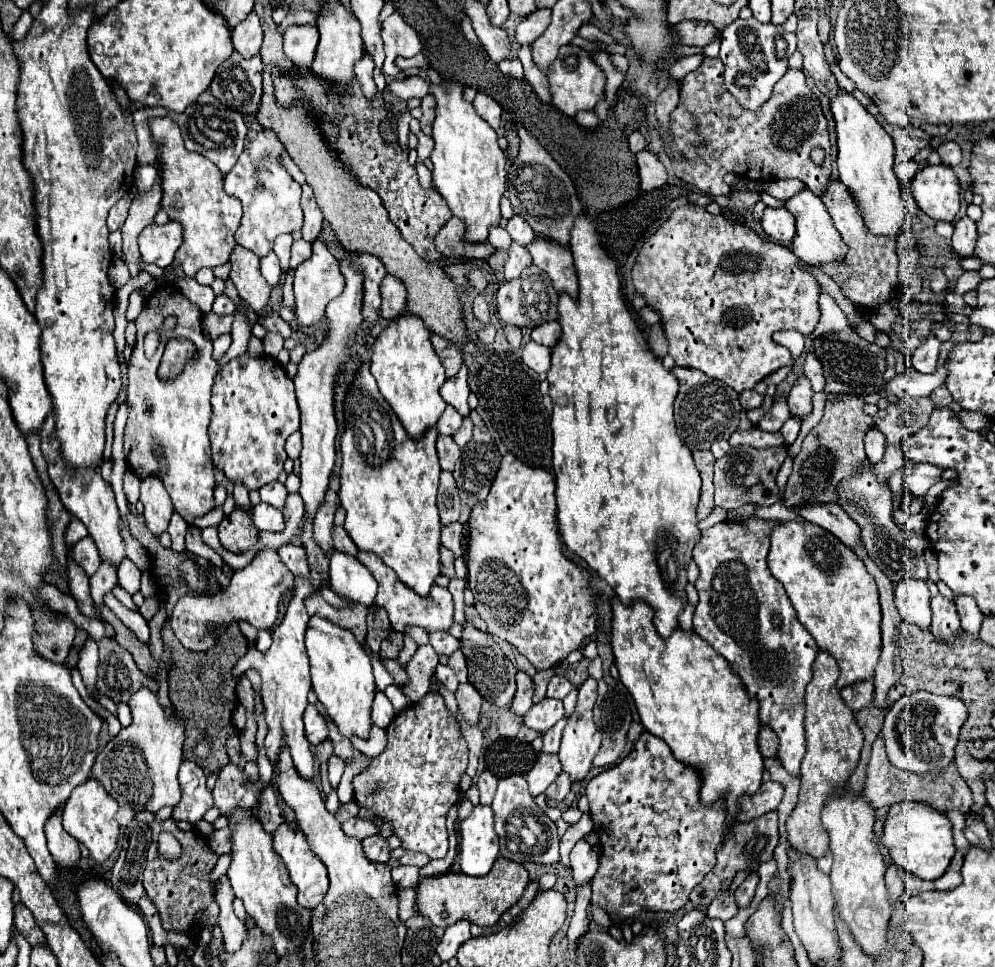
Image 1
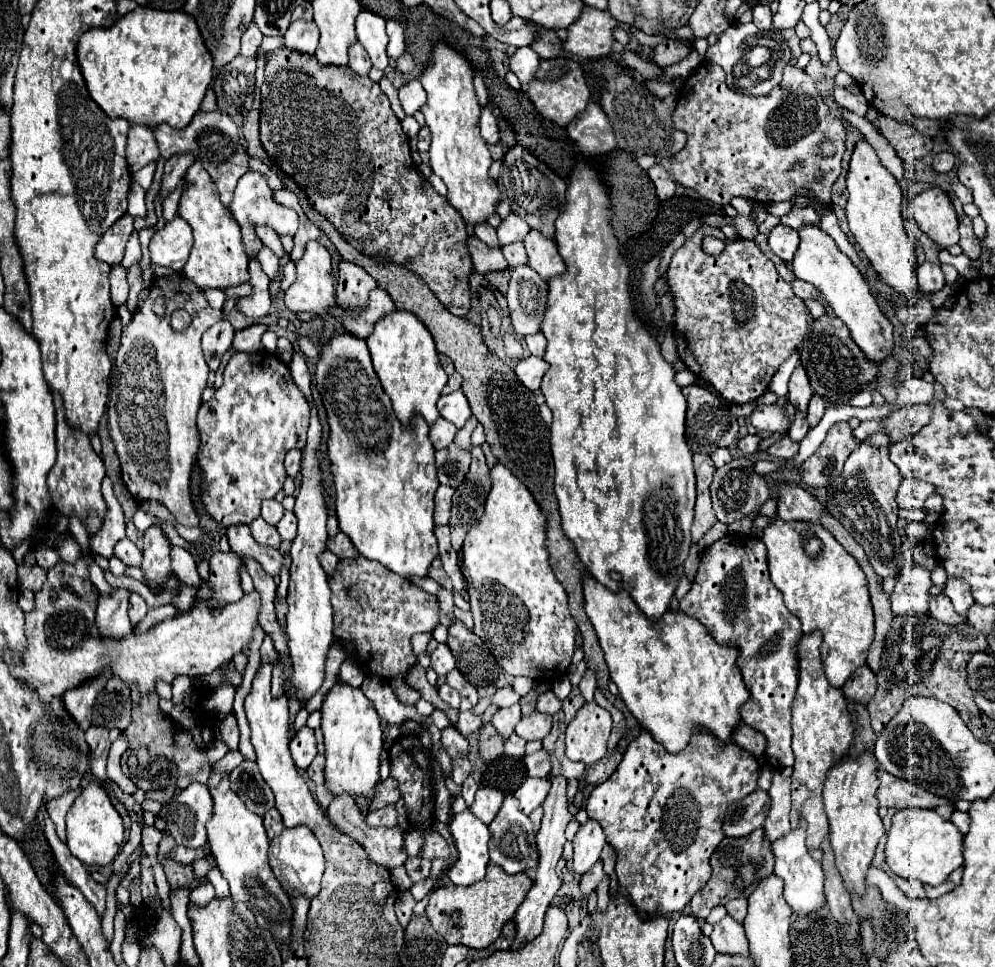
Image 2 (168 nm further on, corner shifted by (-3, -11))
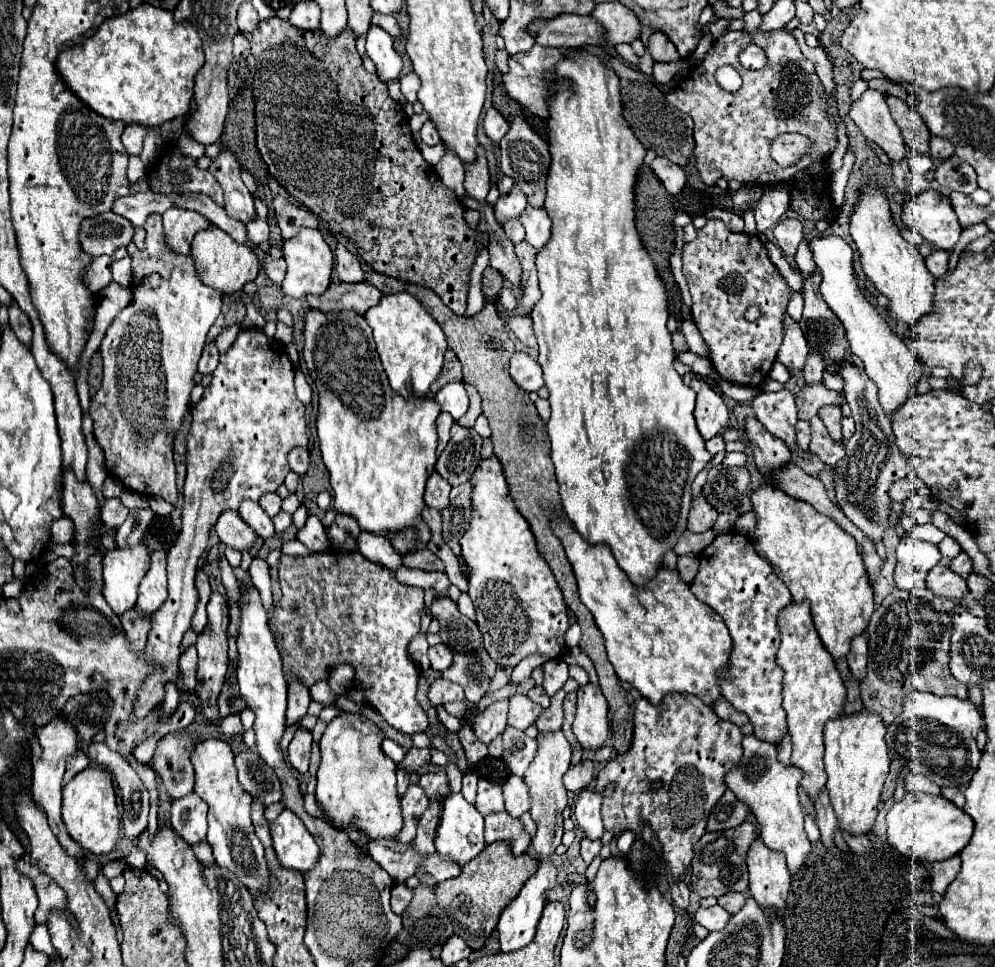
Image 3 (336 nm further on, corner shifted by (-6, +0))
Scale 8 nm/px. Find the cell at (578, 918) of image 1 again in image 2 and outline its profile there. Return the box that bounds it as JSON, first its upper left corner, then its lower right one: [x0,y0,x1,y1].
[581,861,605,899]

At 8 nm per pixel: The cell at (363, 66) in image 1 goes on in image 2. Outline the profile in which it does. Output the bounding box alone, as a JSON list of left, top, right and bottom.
[349,43,371,75]

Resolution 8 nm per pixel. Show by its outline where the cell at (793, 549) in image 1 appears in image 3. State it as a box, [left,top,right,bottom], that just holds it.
[750,484,874,658]

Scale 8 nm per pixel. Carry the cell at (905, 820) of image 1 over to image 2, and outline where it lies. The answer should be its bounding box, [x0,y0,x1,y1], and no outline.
[887,809,963,885]

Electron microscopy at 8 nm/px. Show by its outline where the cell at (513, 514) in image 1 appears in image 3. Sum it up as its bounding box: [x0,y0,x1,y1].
[460,456,570,668]

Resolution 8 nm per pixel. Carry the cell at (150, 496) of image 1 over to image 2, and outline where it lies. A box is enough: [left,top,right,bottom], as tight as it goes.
[143,525,171,587]

